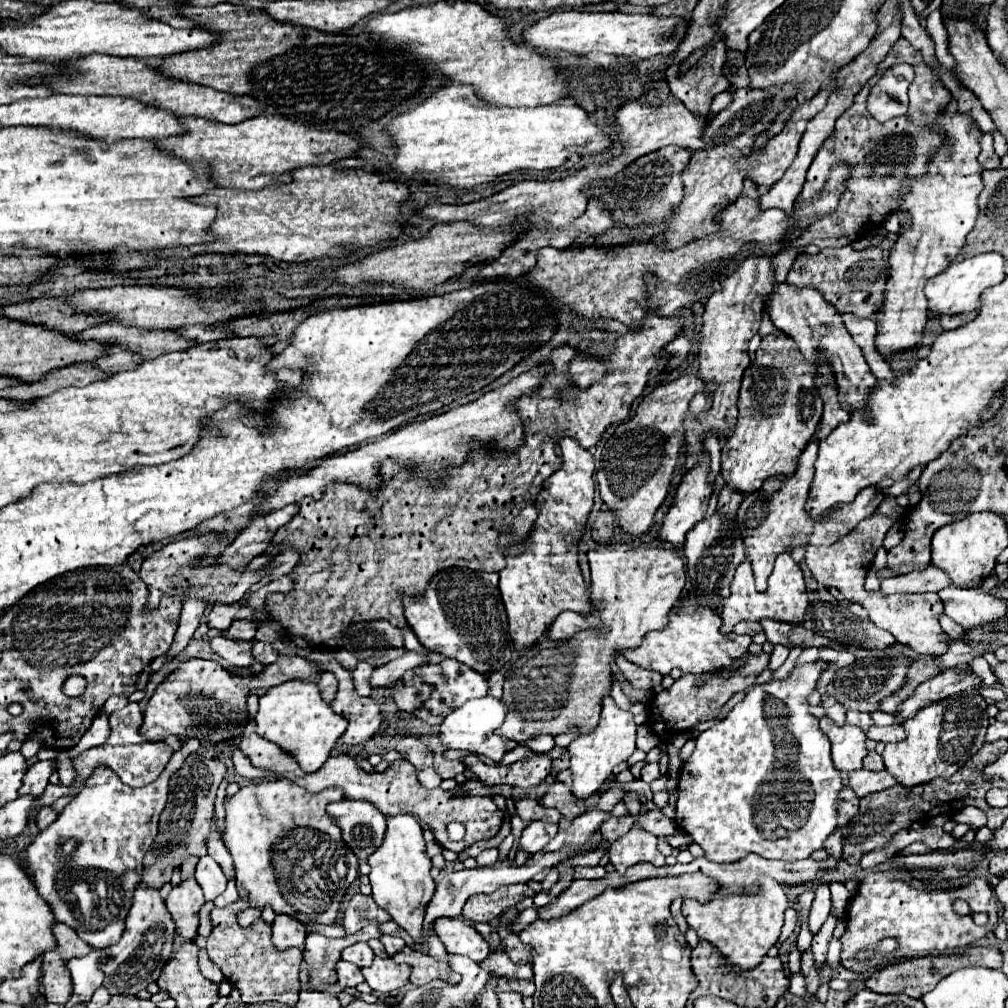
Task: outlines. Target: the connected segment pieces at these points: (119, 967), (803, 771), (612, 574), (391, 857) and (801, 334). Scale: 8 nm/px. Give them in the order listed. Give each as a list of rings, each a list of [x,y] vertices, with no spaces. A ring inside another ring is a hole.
[[[139,884],[133,894],[133,906],[127,914],[127,926],[121,936],[121,940],[109,948],[105,948],[105,962],[103,972],[105,980],[103,986],[111,994],[137,994],[139,990],[147,988],[151,982],[155,982],[163,970],[163,966],[169,962],[173,954],[173,944],[177,930],[175,920],[167,912],[165,902],[157,888],[147,888],[147,884]]]
[[[825,660],[797,664],[785,680],[769,680],[753,686],[747,692],[747,696],[731,708],[727,718],[719,720],[709,730],[697,734],[695,750],[687,758],[687,762],[683,762],[679,774],[675,822],[705,850],[707,860],[737,862],[745,854],[755,852],[761,858],[779,858],[785,862],[795,862],[801,858],[809,858],[815,850],[823,848],[829,834],[837,828],[837,816],[841,806],[839,790],[843,788],[843,778],[841,772],[833,766],[829,740],[819,728],[819,718],[815,718],[809,712],[811,704],[807,702],[825,666],[827,666]],[[759,826],[795,828],[791,834],[783,838],[769,840],[765,838],[765,828],[763,838],[759,836]]]
[[[613,540],[609,544],[595,544],[595,548],[587,552],[587,558],[591,566],[591,604],[595,606],[597,616],[603,618],[603,628],[599,628],[599,632],[595,632],[595,628],[591,632],[579,632],[575,640],[551,642],[541,638],[531,648],[523,648],[519,652],[513,650],[511,664],[505,668],[503,686],[503,700],[509,704],[509,714],[499,728],[499,734],[515,740],[517,744],[523,744],[527,738],[539,734],[557,736],[569,726],[577,726],[581,732],[595,728],[601,714],[601,700],[611,688],[609,656],[621,648],[637,648],[641,638],[651,630],[663,630],[667,626],[667,614],[685,586],[685,564],[677,548],[657,548],[651,544]]]
[[[387,816],[387,830],[381,848],[369,856],[369,880],[373,886],[373,900],[377,906],[387,910],[391,918],[407,930],[407,934],[419,944],[423,942],[423,910],[433,896],[435,880],[431,878],[431,860],[425,854],[425,840],[421,824],[413,816]]]
[[[777,282],[777,284],[779,284],[779,290],[771,290],[771,294],[765,300],[765,314],[781,332],[789,334],[797,342],[799,350],[803,352],[803,356],[807,356],[807,360],[813,360],[815,350],[827,352],[827,358],[833,364],[837,384],[839,384],[839,402],[843,404],[843,408],[853,412],[863,404],[865,394],[877,384],[877,378],[871,374],[861,354],[861,348],[853,342],[851,334],[843,326],[839,312],[823,300],[819,290],[811,286],[803,286],[803,288],[791,286],[787,282]]]

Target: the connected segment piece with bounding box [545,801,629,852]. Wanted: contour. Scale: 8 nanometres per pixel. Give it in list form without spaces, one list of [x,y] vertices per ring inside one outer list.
[[[623,801],[619,802],[610,813],[595,810],[595,808],[589,812],[583,812],[567,828],[561,828],[557,832],[557,836],[547,844],[545,852],[561,850],[561,848],[565,848],[563,844],[585,844],[599,832],[599,826],[603,820],[607,820],[610,816],[619,817],[625,814],[629,814],[629,812]]]

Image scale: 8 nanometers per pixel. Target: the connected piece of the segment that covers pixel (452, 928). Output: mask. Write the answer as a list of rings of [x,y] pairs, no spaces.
[[[439,918],[435,920],[433,930],[449,954],[461,954],[475,962],[483,962],[489,956],[487,940],[463,918]]]

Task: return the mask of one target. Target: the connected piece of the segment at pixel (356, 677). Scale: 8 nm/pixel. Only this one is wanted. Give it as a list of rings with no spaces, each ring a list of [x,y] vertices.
[[[360,661],[357,668],[352,672],[354,687],[360,696],[371,695],[372,688],[369,683],[369,678],[374,669],[369,663]]]

